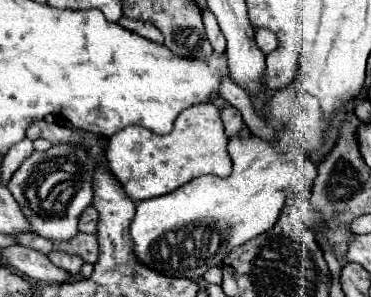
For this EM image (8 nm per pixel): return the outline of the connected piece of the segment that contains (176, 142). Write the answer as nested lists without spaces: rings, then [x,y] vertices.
[[[209,102],[183,110],[175,120],[173,130],[165,136],[151,134],[139,126],[127,126],[127,130],[109,138],[105,156],[109,172],[115,174],[117,182],[133,202],[169,194],[203,174],[221,178],[231,174],[231,158],[227,154],[227,136],[223,132],[219,108]]]

